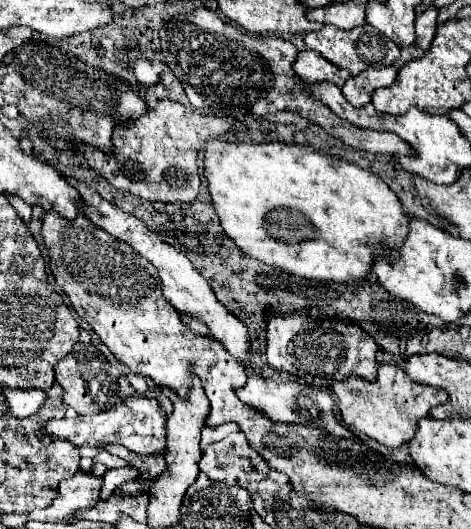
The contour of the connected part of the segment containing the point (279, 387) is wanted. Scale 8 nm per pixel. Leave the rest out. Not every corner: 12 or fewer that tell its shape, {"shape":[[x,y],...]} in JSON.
{"shape":[[250,375],[242,403],[274,423],[300,423],[362,443],[336,419],[332,395]]}

